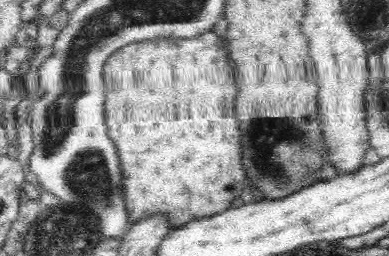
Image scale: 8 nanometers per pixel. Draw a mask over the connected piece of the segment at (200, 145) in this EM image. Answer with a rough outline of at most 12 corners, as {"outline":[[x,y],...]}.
{"outline":[[212,31],[104,66],[131,223],[231,208],[233,67]]}

